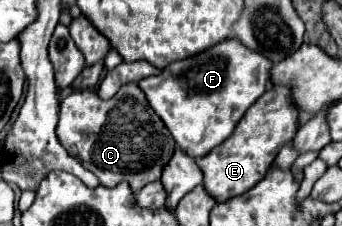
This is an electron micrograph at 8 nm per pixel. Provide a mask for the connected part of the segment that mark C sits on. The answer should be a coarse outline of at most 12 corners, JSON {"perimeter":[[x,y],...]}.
{"perimeter":[[134,82],[78,90],[58,140],[102,186],[158,180],[176,148]]}

